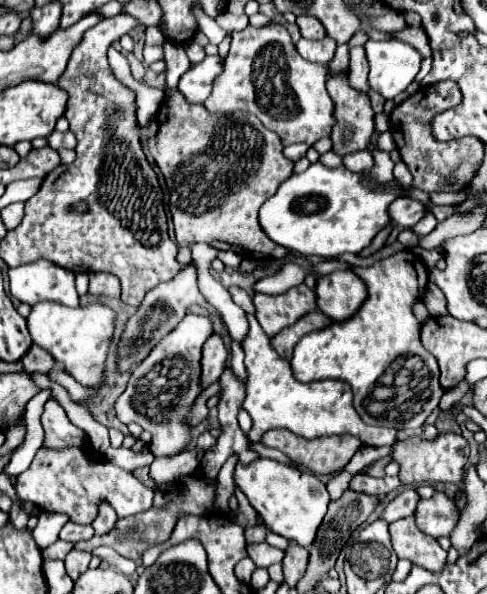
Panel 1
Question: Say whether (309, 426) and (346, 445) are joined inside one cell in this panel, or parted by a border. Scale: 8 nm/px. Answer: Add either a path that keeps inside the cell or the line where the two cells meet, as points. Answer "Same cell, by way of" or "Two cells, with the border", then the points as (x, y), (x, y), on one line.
Two cells, with the border (261, 442), (261, 438), (268, 431), (282, 428), (304, 439), (315, 439), (332, 435), (353, 435), (359, 439), (359, 442), (362, 442), (363, 446)

